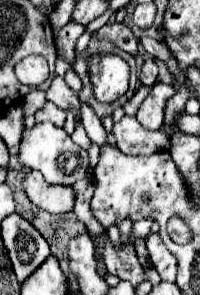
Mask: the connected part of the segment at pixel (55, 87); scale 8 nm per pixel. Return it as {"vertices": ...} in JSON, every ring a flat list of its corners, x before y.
{"vertices":[[59,57,57,63,55,63,55,77,53,77,53,83,51,87,47,89,47,99,53,101,57,107,61,109,75,109,77,115,79,115,79,97,65,85,63,81,63,75,67,71,67,63]]}

